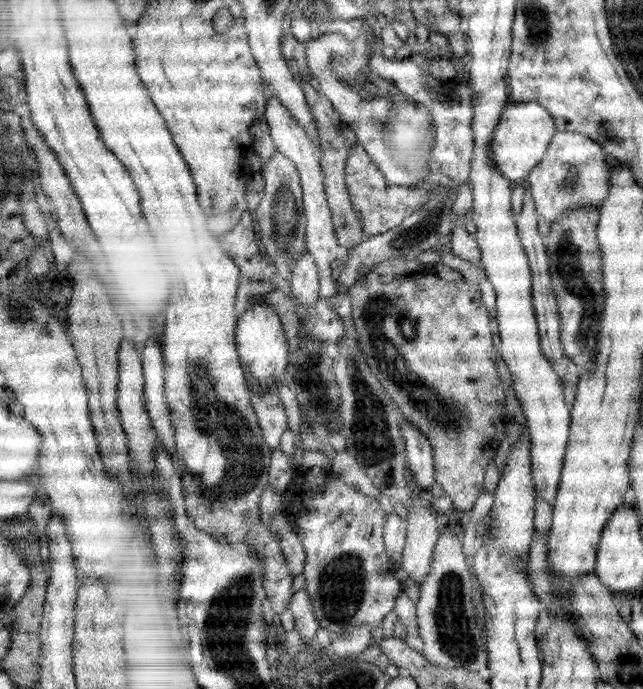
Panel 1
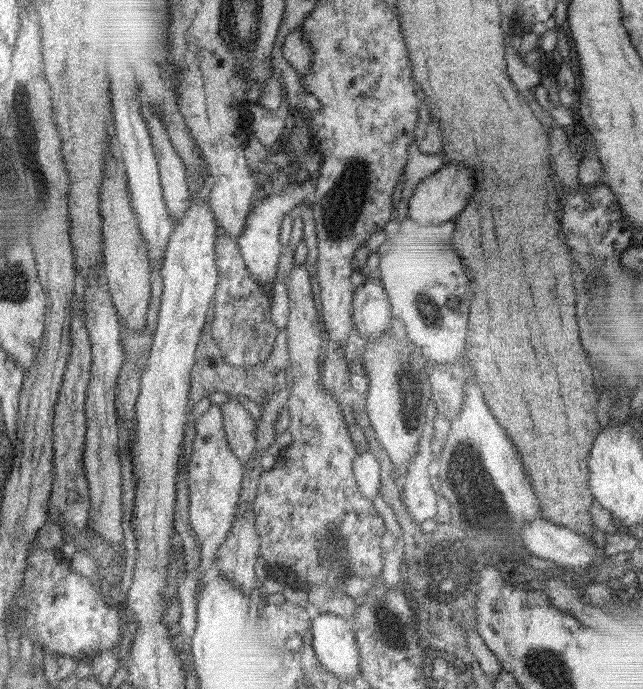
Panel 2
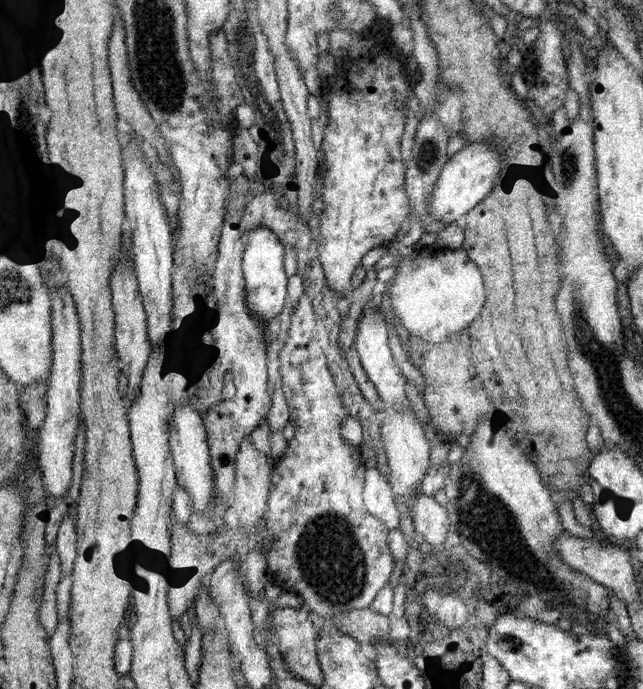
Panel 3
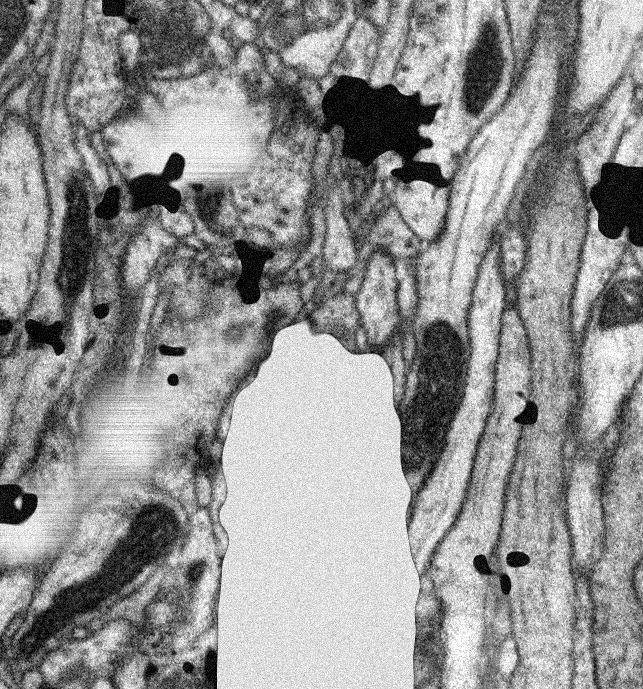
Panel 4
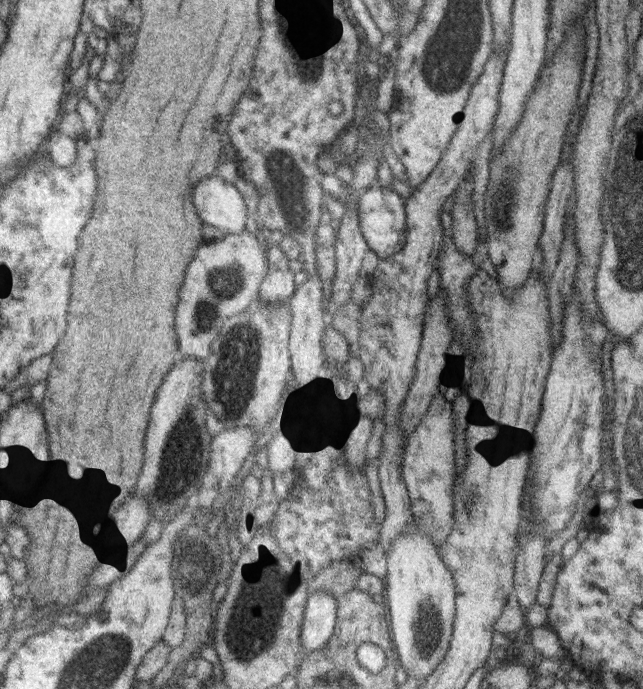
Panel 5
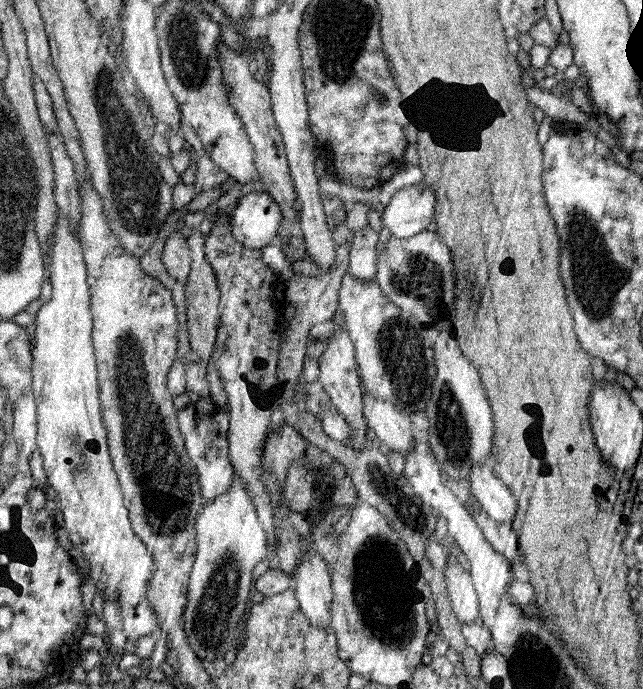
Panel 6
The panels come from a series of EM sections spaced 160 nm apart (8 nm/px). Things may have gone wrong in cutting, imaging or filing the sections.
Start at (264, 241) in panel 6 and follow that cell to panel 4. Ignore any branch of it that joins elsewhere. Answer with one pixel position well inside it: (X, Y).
(375, 300)

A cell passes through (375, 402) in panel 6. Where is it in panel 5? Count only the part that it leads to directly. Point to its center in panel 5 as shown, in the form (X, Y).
(228, 450)

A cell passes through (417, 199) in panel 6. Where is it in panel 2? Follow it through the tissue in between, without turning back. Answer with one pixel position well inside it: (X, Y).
(440, 199)

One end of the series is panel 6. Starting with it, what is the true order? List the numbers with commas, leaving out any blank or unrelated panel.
6, 5, 2, 3, 4, 1

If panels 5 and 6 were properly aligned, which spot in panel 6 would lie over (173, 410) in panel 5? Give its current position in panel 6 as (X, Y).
(469, 410)

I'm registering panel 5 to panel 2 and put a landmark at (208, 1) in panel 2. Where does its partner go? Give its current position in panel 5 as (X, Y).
(434, 1)

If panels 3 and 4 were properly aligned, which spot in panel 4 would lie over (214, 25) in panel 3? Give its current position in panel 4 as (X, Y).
(428, 25)

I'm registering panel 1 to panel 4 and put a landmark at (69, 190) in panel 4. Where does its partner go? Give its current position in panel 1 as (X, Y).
(573, 190)

